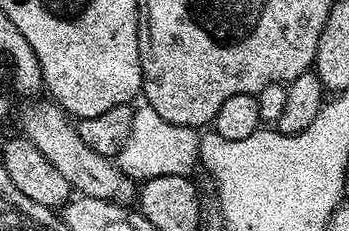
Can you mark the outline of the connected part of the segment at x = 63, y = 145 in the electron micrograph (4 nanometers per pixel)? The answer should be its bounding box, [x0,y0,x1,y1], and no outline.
[18,101,136,204]

